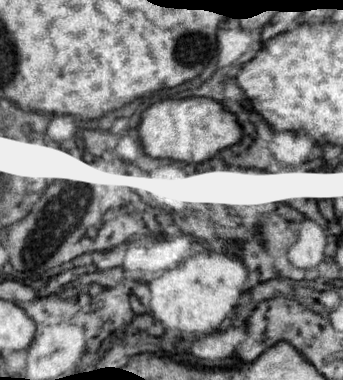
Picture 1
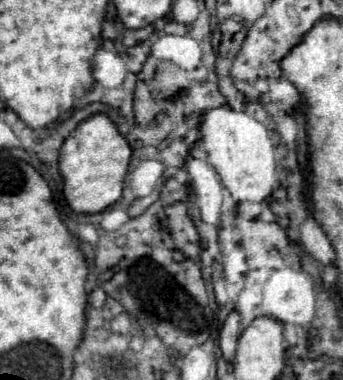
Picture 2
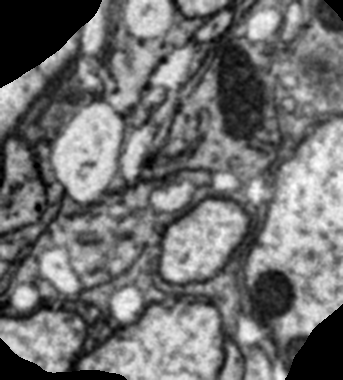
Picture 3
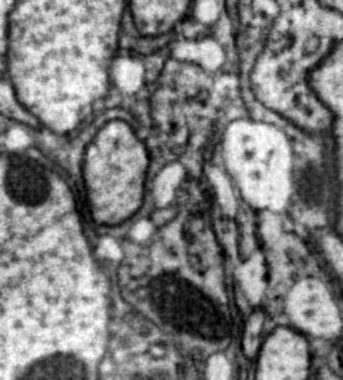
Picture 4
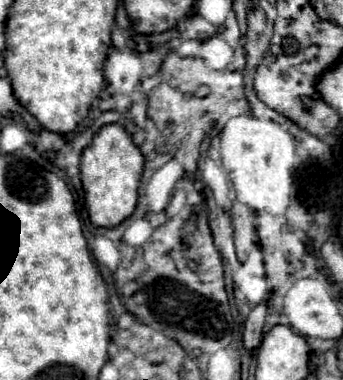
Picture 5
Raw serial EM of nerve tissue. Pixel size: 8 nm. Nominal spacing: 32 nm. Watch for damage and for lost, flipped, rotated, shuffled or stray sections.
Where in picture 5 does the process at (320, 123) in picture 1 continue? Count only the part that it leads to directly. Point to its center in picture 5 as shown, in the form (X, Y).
(59, 27)

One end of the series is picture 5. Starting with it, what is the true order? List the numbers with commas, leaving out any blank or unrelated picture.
5, 4, 3, 2, 1

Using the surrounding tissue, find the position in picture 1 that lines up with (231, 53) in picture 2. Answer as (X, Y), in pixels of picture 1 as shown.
(300, 298)

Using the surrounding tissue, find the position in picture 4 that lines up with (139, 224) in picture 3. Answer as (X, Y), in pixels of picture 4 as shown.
(172, 143)

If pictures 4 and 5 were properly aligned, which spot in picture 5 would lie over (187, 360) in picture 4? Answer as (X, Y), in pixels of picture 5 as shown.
(188, 361)

